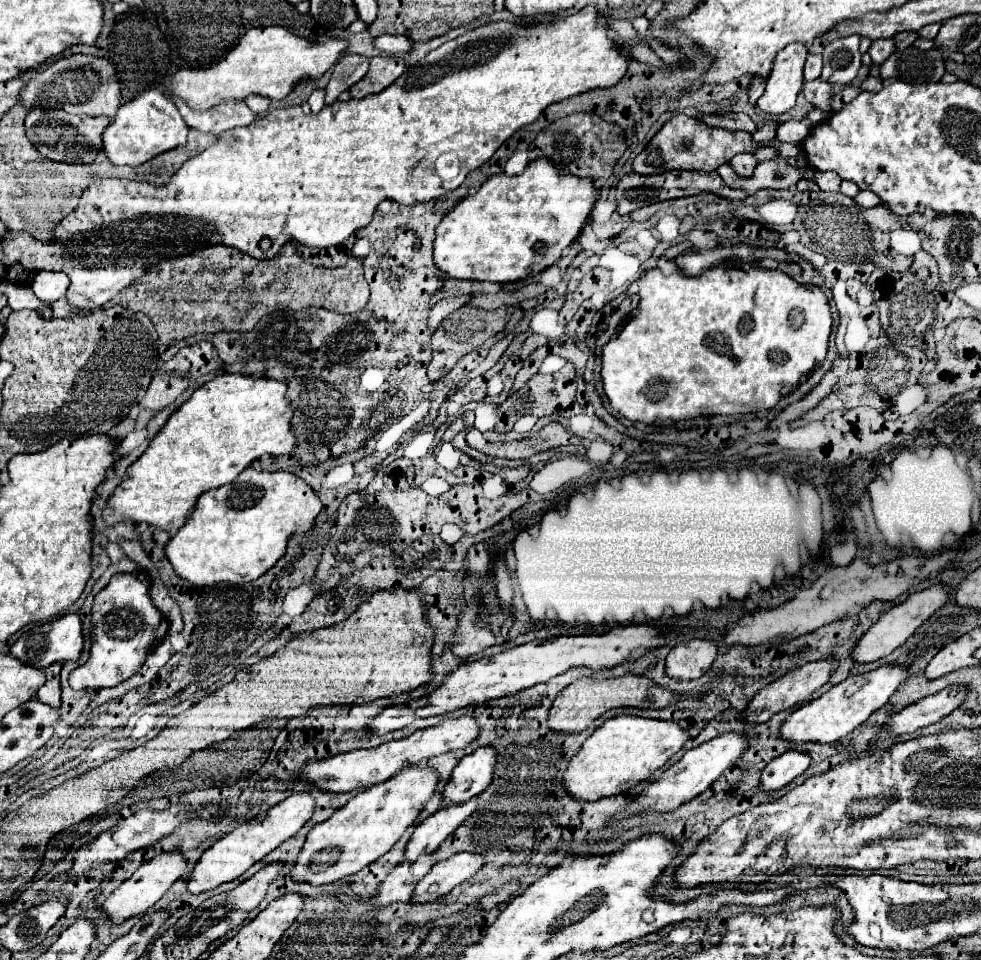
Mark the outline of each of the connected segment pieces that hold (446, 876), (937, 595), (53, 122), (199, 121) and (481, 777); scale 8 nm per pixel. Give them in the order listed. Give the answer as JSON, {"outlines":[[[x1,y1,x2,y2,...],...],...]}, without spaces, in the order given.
{"outlines":[[[460,852,450,856,448,860,442,860,432,866,432,872,420,880,412,892,410,902,414,904,426,904,434,902,442,896,446,896,452,888,456,888,460,882,472,878,482,864,482,854,472,852]],[[932,586,928,590,922,590,922,592,914,592,910,594,902,604,890,608,886,614,880,616,880,620,876,624,872,624,868,628,868,632,864,632,852,652,850,652,850,658,856,662,856,664,868,664,868,662,876,662,884,656,888,656,892,650,896,650,900,644,904,644,920,624,924,624,924,620,928,620,928,616,932,616,932,612,936,612,936,608,942,608,944,602,948,600,948,594,944,590,944,586]],[[36,108,36,112,28,112,26,116,26,136,36,146,36,150,48,160,66,164,94,162,96,154,102,150,102,134,108,126,110,118,106,116,72,116,52,108]],[[170,96,170,98,174,100,176,108,180,110,184,122,190,128,200,130,200,132,208,132,208,134,214,134,214,136,218,136,218,134,234,128,234,126,248,126,256,120,256,114,244,102,240,102,240,104,232,104,232,102,220,104,212,110,208,110,210,116,204,116,202,110,188,108,188,104,180,102,180,98,176,98,176,96]],[[478,748,472,754,464,756,442,792,442,808,452,804,464,804,470,798,484,792,484,788,492,782,492,772,496,766,496,752,494,748]]]}

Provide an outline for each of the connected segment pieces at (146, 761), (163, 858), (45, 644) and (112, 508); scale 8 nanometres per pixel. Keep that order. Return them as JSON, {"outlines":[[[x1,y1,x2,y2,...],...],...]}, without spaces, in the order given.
{"outlines":[[[392,588,380,590,372,594,370,602,364,602,348,620,340,622,336,628,304,632,298,638,290,640,282,650,274,656,262,658,258,664,244,668,236,674,236,678,224,688,216,690,210,698,200,700,180,716,172,718,172,726,158,732,156,738,148,742,148,748,136,748,120,754,118,758,86,772,84,776,70,778,62,786,42,792,38,798,30,798,18,810,6,816,6,832,12,834,28,834,28,850,42,846,60,834,70,830,74,824,98,814,100,810,116,804,136,784,156,770,172,770,178,768,192,752,208,748,216,742,222,742,232,736,236,730,252,728,256,722,276,718,276,708,280,706,298,706,298,708,314,708,314,706,330,706,330,704,366,704,378,698,386,698,400,692,412,692,418,686,426,686,432,682,432,644,434,644,434,628,426,620,426,604,422,602,422,592,418,588]],[[172,852,172,854,160,854,156,858,152,858,150,862,142,864,126,882,122,882,100,906,100,910,110,918,110,922,114,926,122,924,124,920,132,918,132,916,138,916,142,912,146,912,148,908,152,908,162,896,164,892,176,882,180,880,188,870,188,864,182,860,182,856,178,852]],[[64,614,52,622,44,622,40,626,34,626,26,630,10,648,10,654,22,660,28,666,34,668,48,668,54,662,66,662,66,660,78,660,84,648,84,636,82,636,82,620,80,614]],[[222,374,200,386,192,398,170,416,166,426,152,440,150,448,126,470,122,484,114,490,104,510,106,524,148,524,174,534,192,514,200,494,220,488,222,484,228,484,228,480,236,480,236,476,262,454,290,454,298,440,292,432,294,408,286,398,286,388,286,382,252,378,246,374]]]}

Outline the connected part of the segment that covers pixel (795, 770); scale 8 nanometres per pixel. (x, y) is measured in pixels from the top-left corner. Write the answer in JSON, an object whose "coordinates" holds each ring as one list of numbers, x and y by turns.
{"coordinates":[[786,752,778,758,774,758,764,770,760,778,760,790,762,792,776,792,790,784,796,776,800,776,810,766,810,756,800,752]]}

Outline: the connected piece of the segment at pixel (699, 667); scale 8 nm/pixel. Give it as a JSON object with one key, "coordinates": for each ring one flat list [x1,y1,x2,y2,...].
{"coordinates":[[690,640,670,650,666,658,666,676,678,680,696,680,704,676,716,658,716,646,708,640]]}

